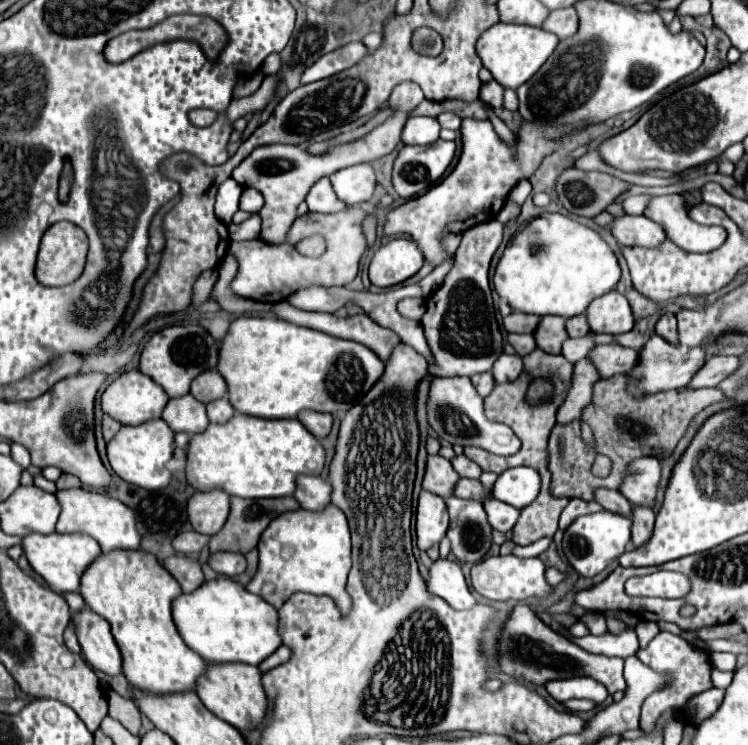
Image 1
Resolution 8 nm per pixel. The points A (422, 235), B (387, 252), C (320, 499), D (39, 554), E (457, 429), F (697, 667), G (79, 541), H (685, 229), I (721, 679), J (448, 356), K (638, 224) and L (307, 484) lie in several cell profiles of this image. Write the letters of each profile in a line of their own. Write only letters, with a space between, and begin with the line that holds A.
A
B
C L
D G
E
F
H
I
J
K

